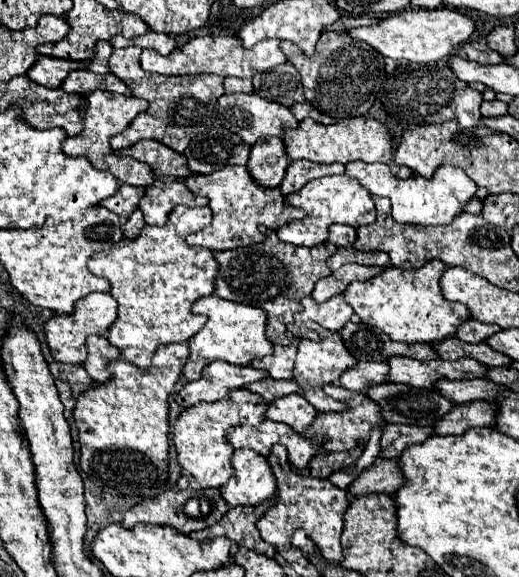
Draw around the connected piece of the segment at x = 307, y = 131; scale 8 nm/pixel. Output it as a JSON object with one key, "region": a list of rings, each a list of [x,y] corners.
{"region":[[[353,117],[347,121],[339,121],[333,125],[323,125],[317,123],[313,119],[303,119],[299,123],[297,129],[285,131],[283,137],[285,143],[285,151],[289,155],[289,159],[307,159],[307,161],[315,161],[315,163],[351,163],[351,161],[381,161],[385,165],[389,165],[391,173],[397,179],[407,179],[413,175],[413,171],[409,167],[401,167],[393,161],[395,155],[395,145],[393,145],[393,135],[391,131],[375,121],[375,119],[365,119],[365,117]]]}

